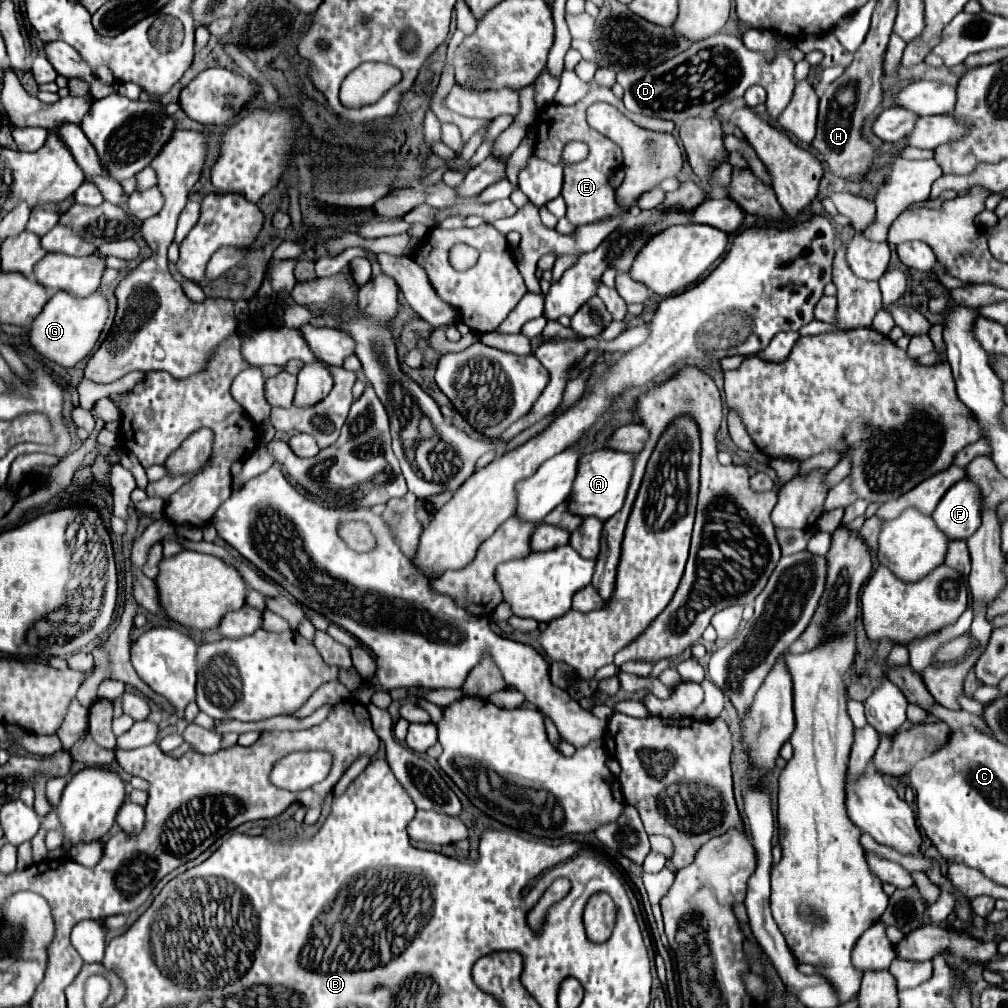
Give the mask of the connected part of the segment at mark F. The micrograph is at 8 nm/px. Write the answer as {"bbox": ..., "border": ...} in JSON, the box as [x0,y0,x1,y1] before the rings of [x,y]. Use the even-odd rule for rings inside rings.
{"bbox":[932,480,980,540],"border":[[[968,480],[954,484],[936,506],[932,520],[948,540],[970,538],[980,526],[978,486]]]}

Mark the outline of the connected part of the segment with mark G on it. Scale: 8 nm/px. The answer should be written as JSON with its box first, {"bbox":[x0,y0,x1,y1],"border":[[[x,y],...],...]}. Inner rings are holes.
{"bbox":[30,292,108,368],"border":[[[54,292],[46,302],[46,308],[34,318],[30,326],[30,346],[44,358],[58,366],[70,368],[90,354],[108,316],[108,302],[102,292],[94,292],[86,298],[76,298],[68,292]]]}

